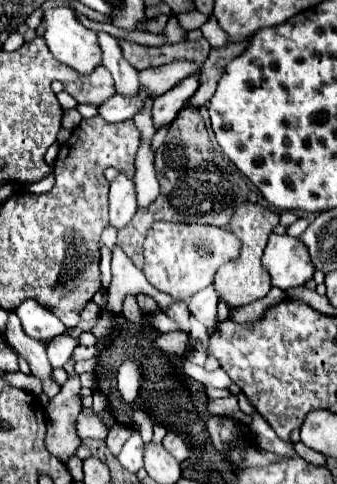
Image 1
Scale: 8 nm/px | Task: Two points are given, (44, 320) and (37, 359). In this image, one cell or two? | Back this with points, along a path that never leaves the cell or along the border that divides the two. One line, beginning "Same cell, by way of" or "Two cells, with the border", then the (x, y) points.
Two cells, with the border (15, 311), (15, 314), (17, 314), (18, 319), (21, 321), (21, 326), (23, 327), (25, 334), (27, 336), (30, 336), (31, 338), (44, 341)

